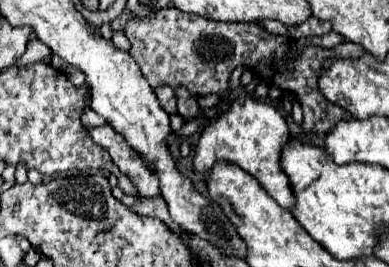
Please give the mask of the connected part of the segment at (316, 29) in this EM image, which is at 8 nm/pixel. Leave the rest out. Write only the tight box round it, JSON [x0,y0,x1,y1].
[298,18,332,36]

